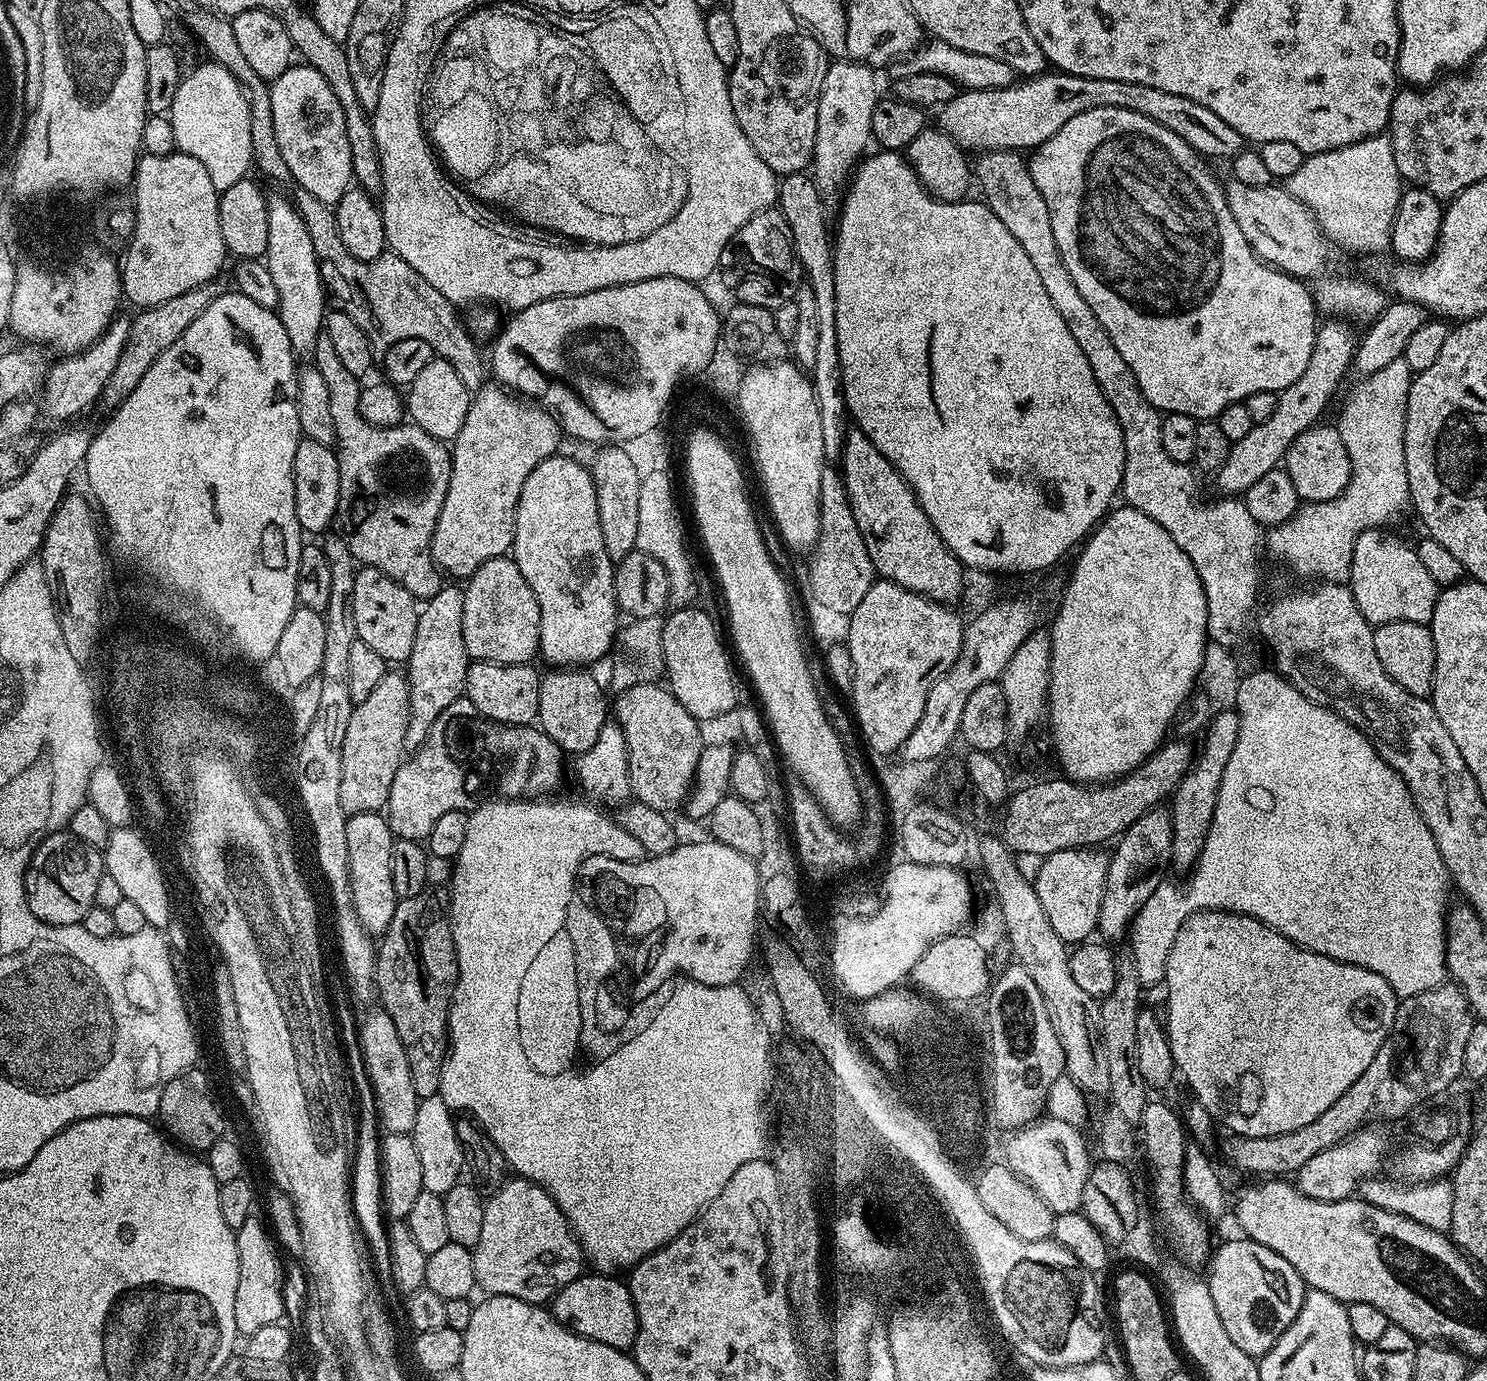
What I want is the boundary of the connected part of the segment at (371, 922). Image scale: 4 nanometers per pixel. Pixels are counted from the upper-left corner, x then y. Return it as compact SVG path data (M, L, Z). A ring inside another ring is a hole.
M363 812L348 816L346 826L346 846L348 847L348 869L352 883L352 901L358 917L365 918L369 928L382 934L394 918L398 897L394 890L394 878L390 878L390 850L394 833L387 819L380 812Z

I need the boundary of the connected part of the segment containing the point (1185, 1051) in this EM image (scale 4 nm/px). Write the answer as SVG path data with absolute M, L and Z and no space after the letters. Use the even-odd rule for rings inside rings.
M1196 912L1188 916L1181 924L1178 934L1174 938L1174 946L1164 961L1163 987L1168 988L1168 1020L1166 1016L1166 1031L1170 1044L1170 1054L1176 1063L1176 1072L1184 1075L1188 1088L1193 1092L1194 1100L1209 1112L1217 1125L1225 1124L1229 1133L1237 1136L1273 1136L1286 1134L1290 1130L1298 1130L1298 1126L1306 1126L1314 1122L1358 1078L1362 1078L1366 1066L1374 1062L1374 1054L1386 1042L1390 1030L1394 1026L1396 1005L1398 998L1394 990L1382 978L1382 974L1374 974L1374 970L1366 970L1362 966L1343 964L1329 956L1311 952L1309 948L1301 948L1292 940L1287 940L1282 934L1268 928L1260 920L1248 916L1237 916L1232 912Z

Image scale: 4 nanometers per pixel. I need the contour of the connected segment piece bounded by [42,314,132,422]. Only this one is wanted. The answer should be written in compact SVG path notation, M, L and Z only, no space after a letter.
M117 315L108 325L107 332L103 332L89 348L80 348L75 354L68 354L65 360L51 365L46 377L42 400L45 405L52 407L52 412L60 422L68 422L71 416L84 412L95 400L99 401L104 394L104 387L114 374L114 366L118 366L118 358L122 358L122 350L128 345L128 335L132 329L132 320Z

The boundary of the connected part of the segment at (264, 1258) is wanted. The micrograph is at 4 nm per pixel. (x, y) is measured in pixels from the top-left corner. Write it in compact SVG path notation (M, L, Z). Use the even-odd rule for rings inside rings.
M260 1216L246 1218L242 1226L235 1229L236 1245L238 1246L238 1294L234 1294L234 1313L237 1330L240 1334L250 1337L262 1326L281 1323L284 1316L284 1272L280 1269L280 1256L276 1253L277 1241L270 1235Z

